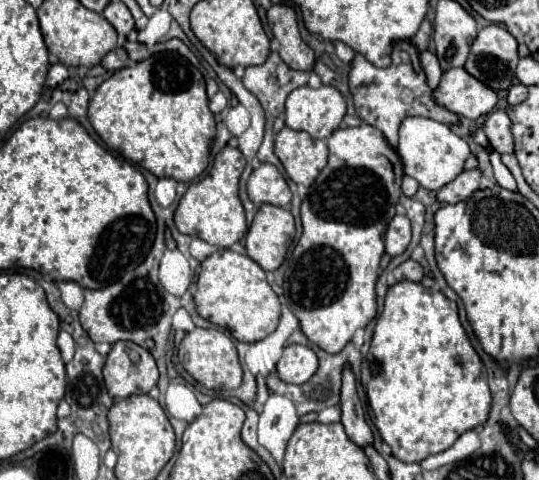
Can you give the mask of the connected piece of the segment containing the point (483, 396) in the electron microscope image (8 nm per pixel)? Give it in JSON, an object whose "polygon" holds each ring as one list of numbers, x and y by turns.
{"polygon":[[400,281,396,285,392,285,386,293,386,303,384,303,384,311,380,313,378,321,376,321,376,327,374,327,374,337,372,337,372,345,370,345,370,351,368,355,364,357,362,361,362,385,366,389,366,395,368,395,368,403,372,411,374,418,374,424,376,429,380,431,382,439,390,445,392,449,392,455,398,457,400,461,404,463,420,463,422,459,426,459,428,455,436,455,436,453,442,453,446,451,448,447,454,445,456,437,460,437,464,431,470,431,478,425,484,425,484,421,488,419,488,413,490,413,490,403,492,403,492,397,490,397,490,389,488,389,488,381,486,377,482,375,482,361,478,357,478,353,474,351,462,323,460,323,460,317,458,317,458,305,450,299,446,299,442,293,430,293,424,289,424,285,420,283,410,283,410,281]]}

